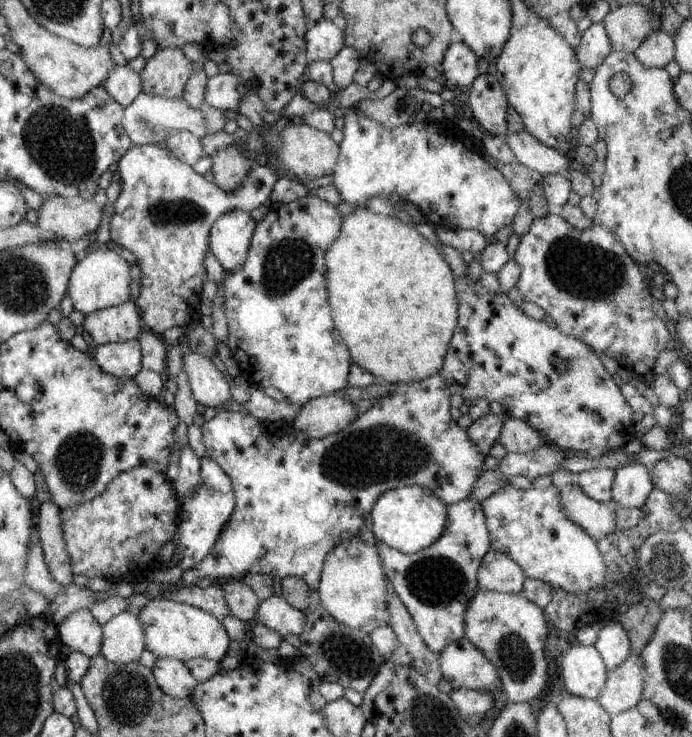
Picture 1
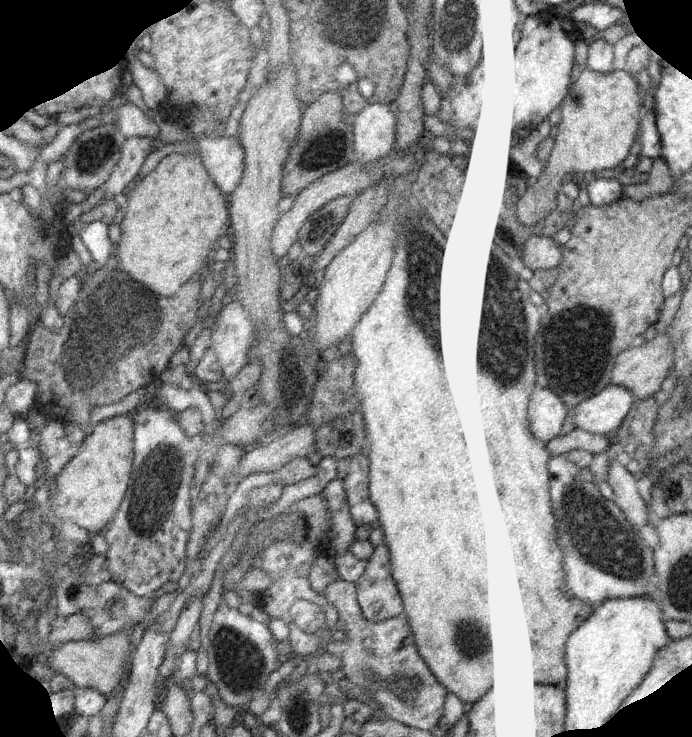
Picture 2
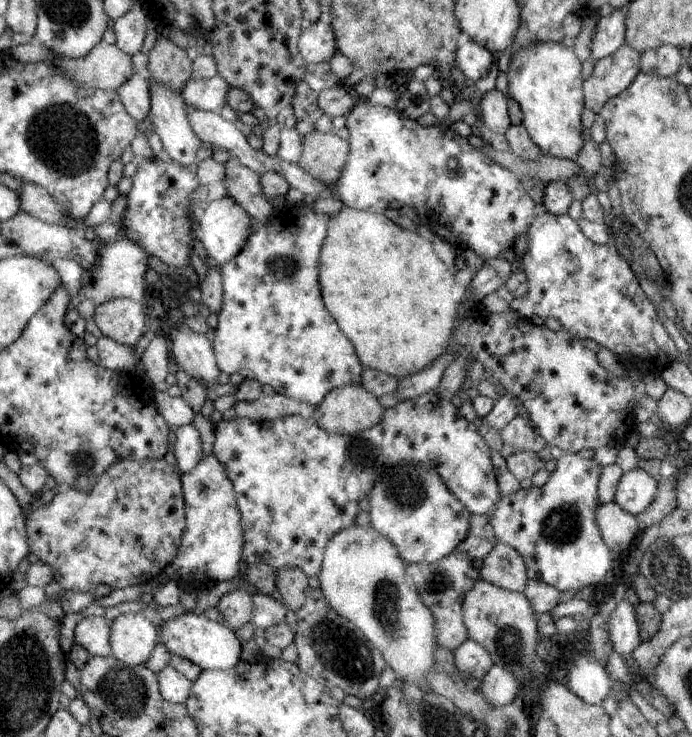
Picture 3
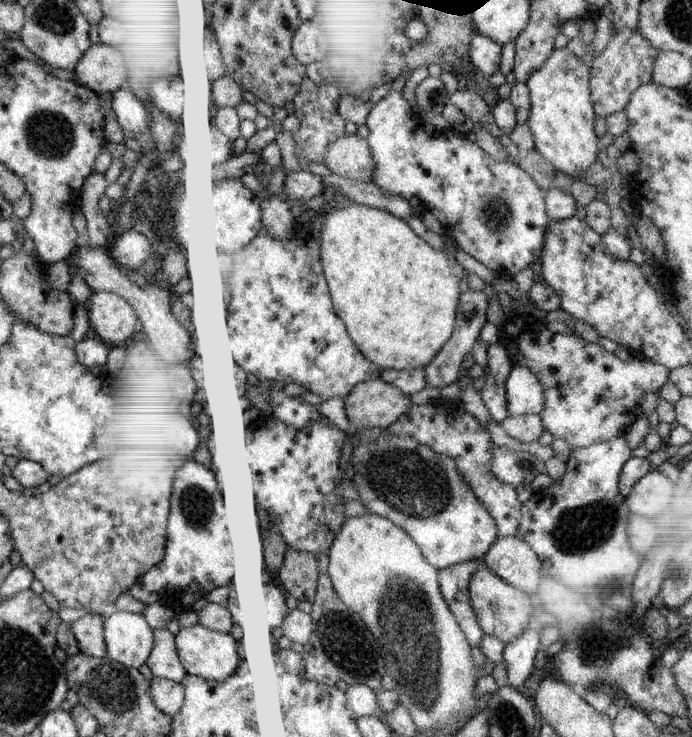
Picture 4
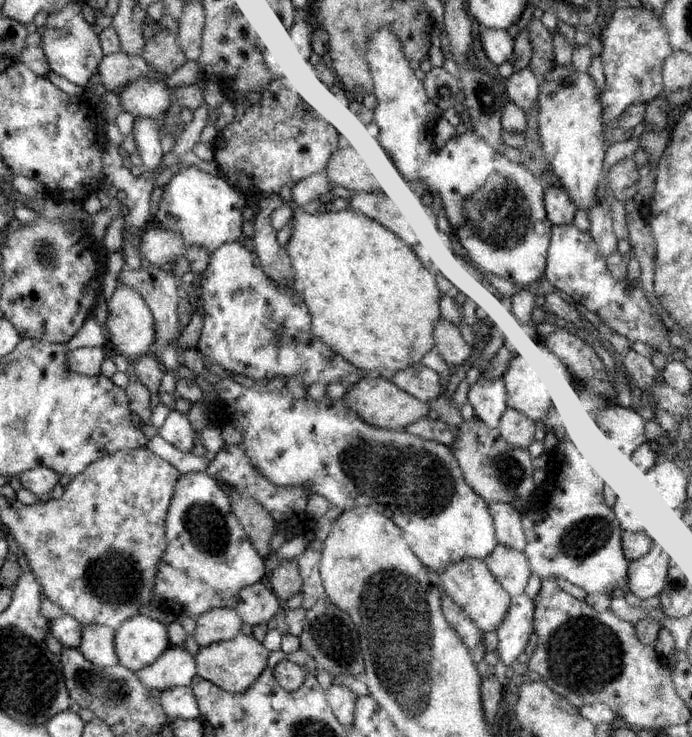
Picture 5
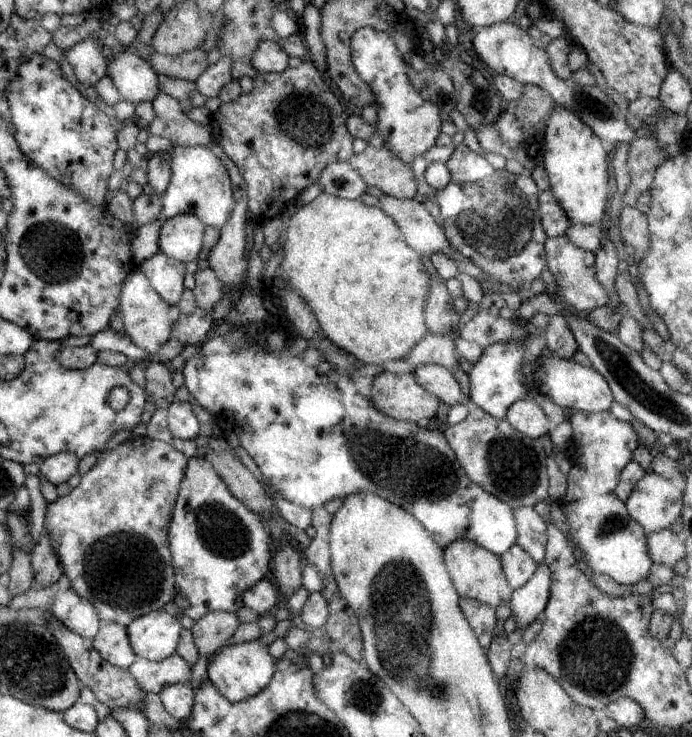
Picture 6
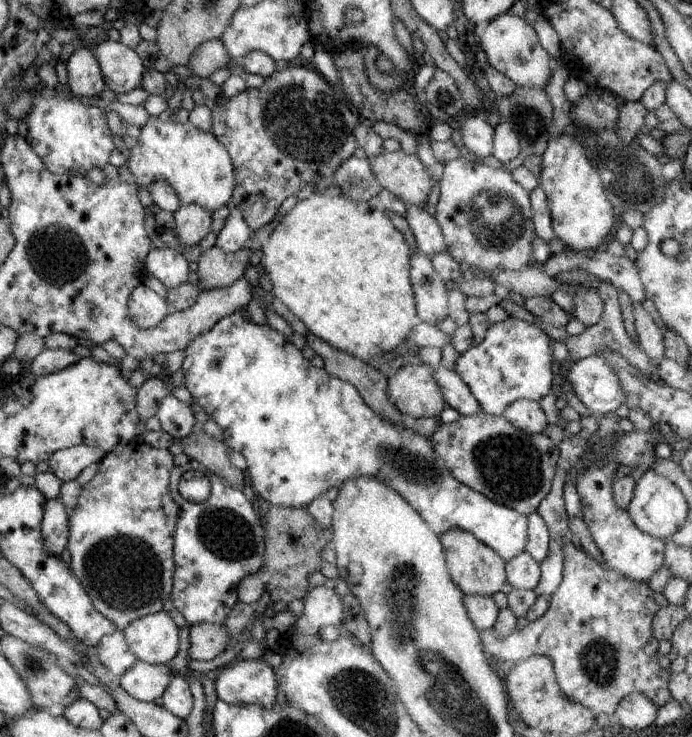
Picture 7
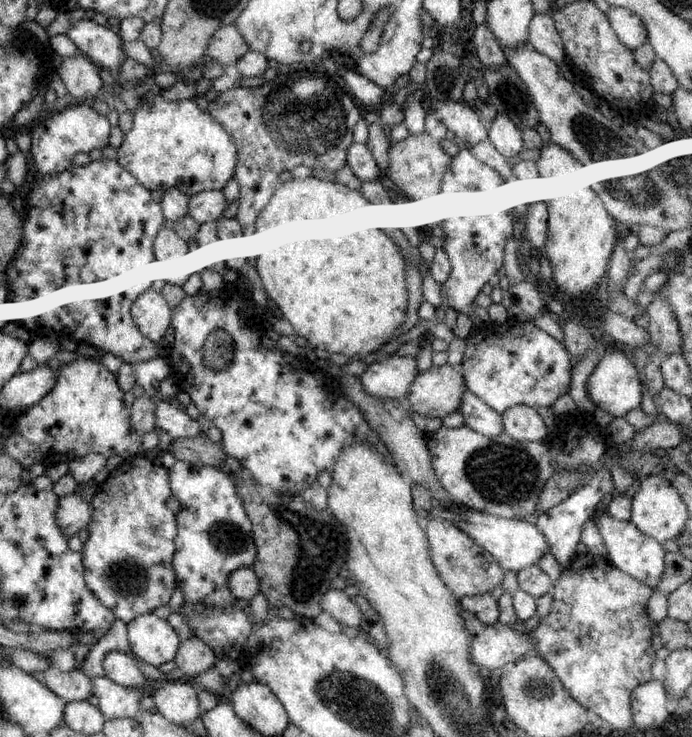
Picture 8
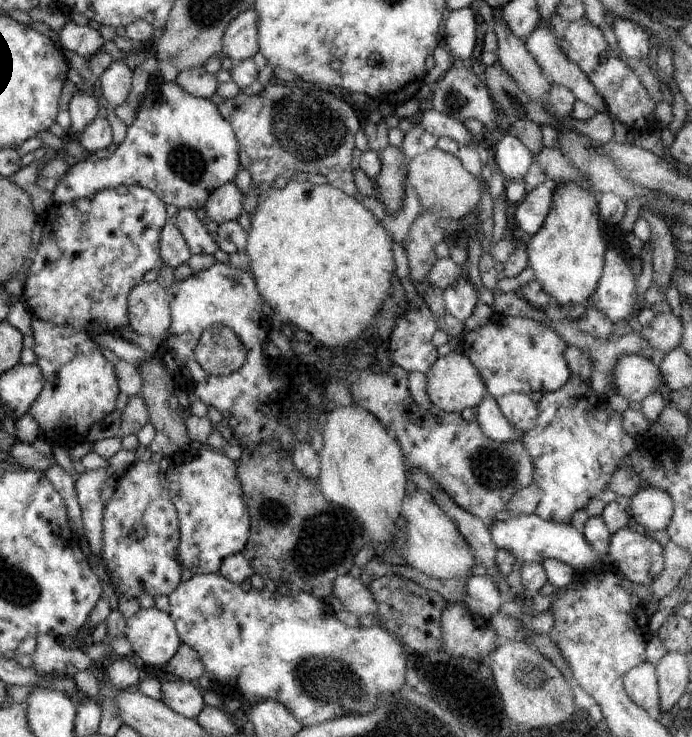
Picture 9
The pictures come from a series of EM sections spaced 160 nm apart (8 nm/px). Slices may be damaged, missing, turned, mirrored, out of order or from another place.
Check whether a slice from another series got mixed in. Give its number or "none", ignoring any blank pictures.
2

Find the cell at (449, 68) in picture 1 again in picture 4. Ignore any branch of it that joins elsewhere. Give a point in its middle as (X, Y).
(485, 55)

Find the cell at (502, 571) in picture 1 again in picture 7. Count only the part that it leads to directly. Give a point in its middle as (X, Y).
(523, 573)

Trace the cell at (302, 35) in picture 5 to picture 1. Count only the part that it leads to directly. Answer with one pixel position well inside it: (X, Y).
(324, 40)

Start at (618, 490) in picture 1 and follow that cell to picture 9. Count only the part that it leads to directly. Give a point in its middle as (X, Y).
(652, 509)

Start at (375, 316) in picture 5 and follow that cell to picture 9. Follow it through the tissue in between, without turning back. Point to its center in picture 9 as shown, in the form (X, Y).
(324, 263)

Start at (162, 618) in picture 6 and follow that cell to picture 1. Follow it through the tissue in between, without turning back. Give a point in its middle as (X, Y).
(124, 641)

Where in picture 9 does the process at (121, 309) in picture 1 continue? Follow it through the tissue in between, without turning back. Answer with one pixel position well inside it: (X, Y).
(148, 306)

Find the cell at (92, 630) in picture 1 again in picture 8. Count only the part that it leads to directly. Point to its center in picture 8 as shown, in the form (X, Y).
(119, 667)

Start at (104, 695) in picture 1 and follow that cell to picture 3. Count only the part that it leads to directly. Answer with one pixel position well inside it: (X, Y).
(127, 700)

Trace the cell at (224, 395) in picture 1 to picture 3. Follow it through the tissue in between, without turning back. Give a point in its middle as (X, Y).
(192, 352)

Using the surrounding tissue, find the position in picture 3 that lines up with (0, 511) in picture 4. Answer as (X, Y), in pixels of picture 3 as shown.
(12, 510)

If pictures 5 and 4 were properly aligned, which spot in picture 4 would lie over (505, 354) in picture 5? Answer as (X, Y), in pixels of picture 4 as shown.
(518, 349)

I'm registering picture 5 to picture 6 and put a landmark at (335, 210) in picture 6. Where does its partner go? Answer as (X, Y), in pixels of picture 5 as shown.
(327, 216)

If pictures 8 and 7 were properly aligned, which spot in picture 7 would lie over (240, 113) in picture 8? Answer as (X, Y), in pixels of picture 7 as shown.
(241, 117)

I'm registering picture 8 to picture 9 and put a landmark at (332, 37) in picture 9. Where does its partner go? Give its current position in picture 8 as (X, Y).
(330, 27)

